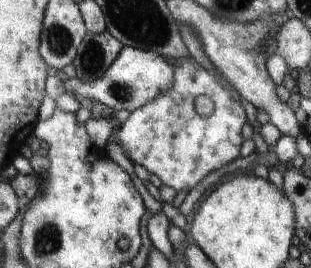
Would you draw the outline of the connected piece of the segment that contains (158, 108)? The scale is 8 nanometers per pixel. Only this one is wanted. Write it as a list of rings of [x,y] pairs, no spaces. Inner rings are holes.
[[[192,57],[179,60],[174,68],[175,80],[169,91],[150,104],[144,104],[144,108],[132,111],[116,132],[124,155],[132,164],[144,166],[176,192],[189,192],[210,172],[242,155],[240,144],[244,140],[242,126],[246,112],[242,106],[244,100],[220,71],[212,74]],[[202,94],[214,102],[214,112],[208,118],[202,118],[194,109],[194,100]]]

